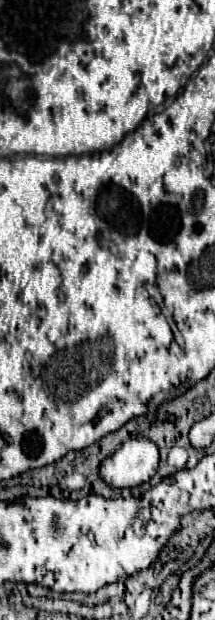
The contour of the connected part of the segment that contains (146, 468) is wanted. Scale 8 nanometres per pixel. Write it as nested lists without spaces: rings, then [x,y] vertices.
[[[131,438],[99,464],[99,478],[111,488],[135,488],[149,482],[157,466],[157,444],[147,438]]]

